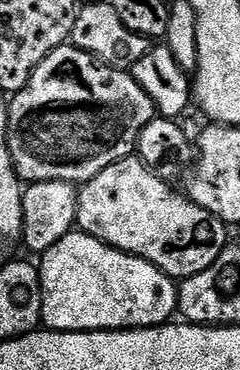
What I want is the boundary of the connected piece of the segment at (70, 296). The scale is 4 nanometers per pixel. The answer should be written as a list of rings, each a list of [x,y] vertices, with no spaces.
[[[77,229],[69,231],[56,245],[52,245],[46,251],[41,252],[40,266],[38,267],[38,286],[42,295],[42,318],[41,322],[52,331],[125,331],[131,327],[159,327],[161,323],[171,322],[175,318],[178,309],[178,290],[175,280],[170,279],[156,265],[144,261],[135,255],[124,253],[120,249],[110,247],[104,241],[100,241],[91,235],[85,235]]]

